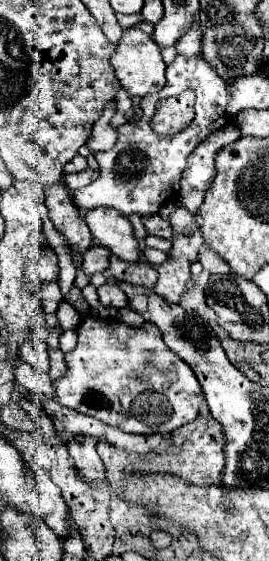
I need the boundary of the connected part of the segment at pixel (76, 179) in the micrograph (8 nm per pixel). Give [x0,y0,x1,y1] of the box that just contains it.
[64,169,98,189]

